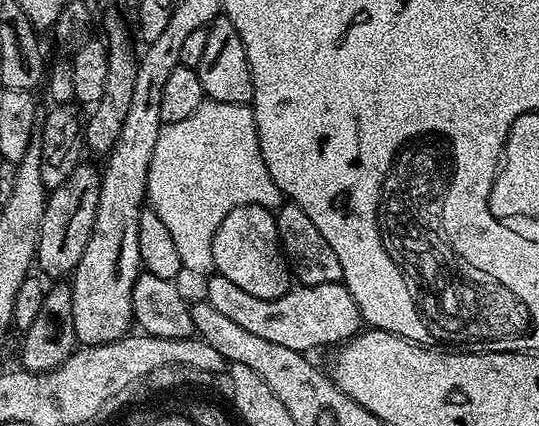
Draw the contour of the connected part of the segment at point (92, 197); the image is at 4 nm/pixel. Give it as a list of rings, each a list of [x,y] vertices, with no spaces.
[[[81,162],[77,168],[70,170],[70,178],[62,186],[47,193],[42,214],[42,226],[38,226],[35,267],[45,277],[64,278],[76,271],[82,254],[86,254],[86,242],[94,230],[94,218],[98,210],[101,169],[88,162]]]

